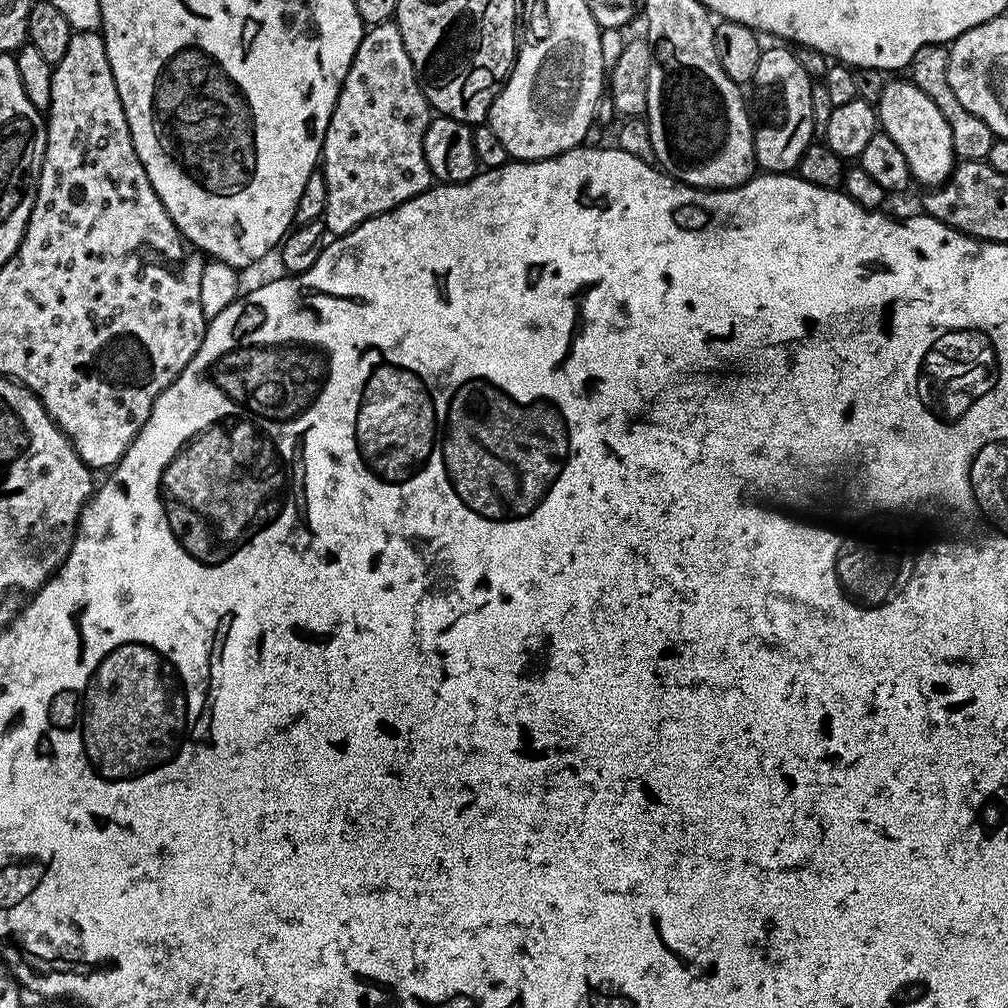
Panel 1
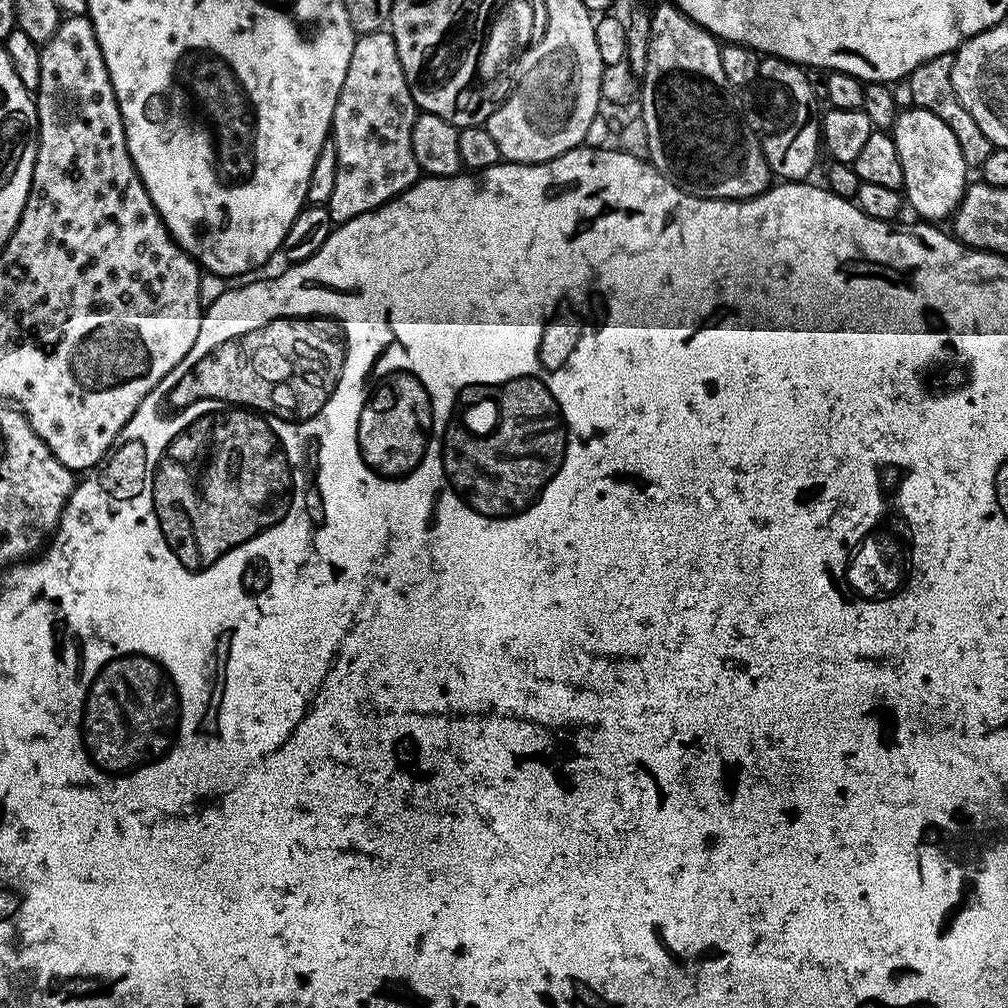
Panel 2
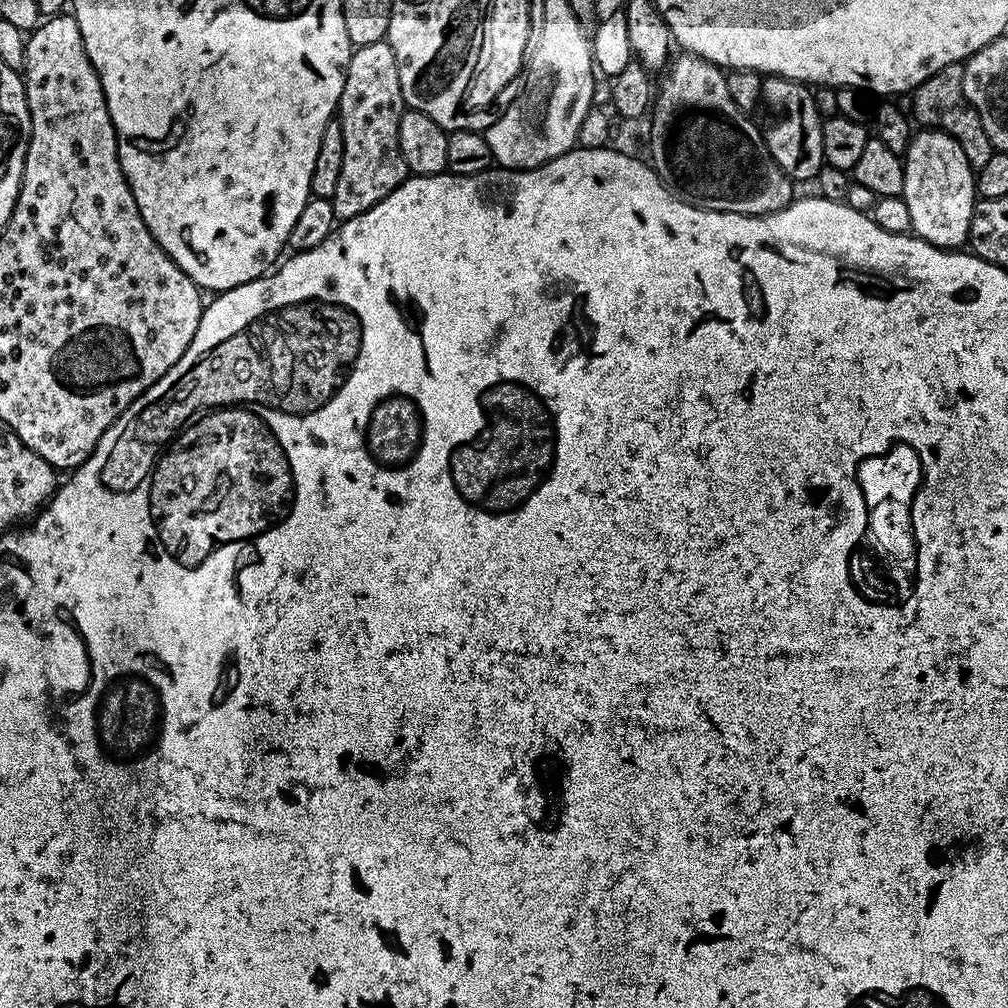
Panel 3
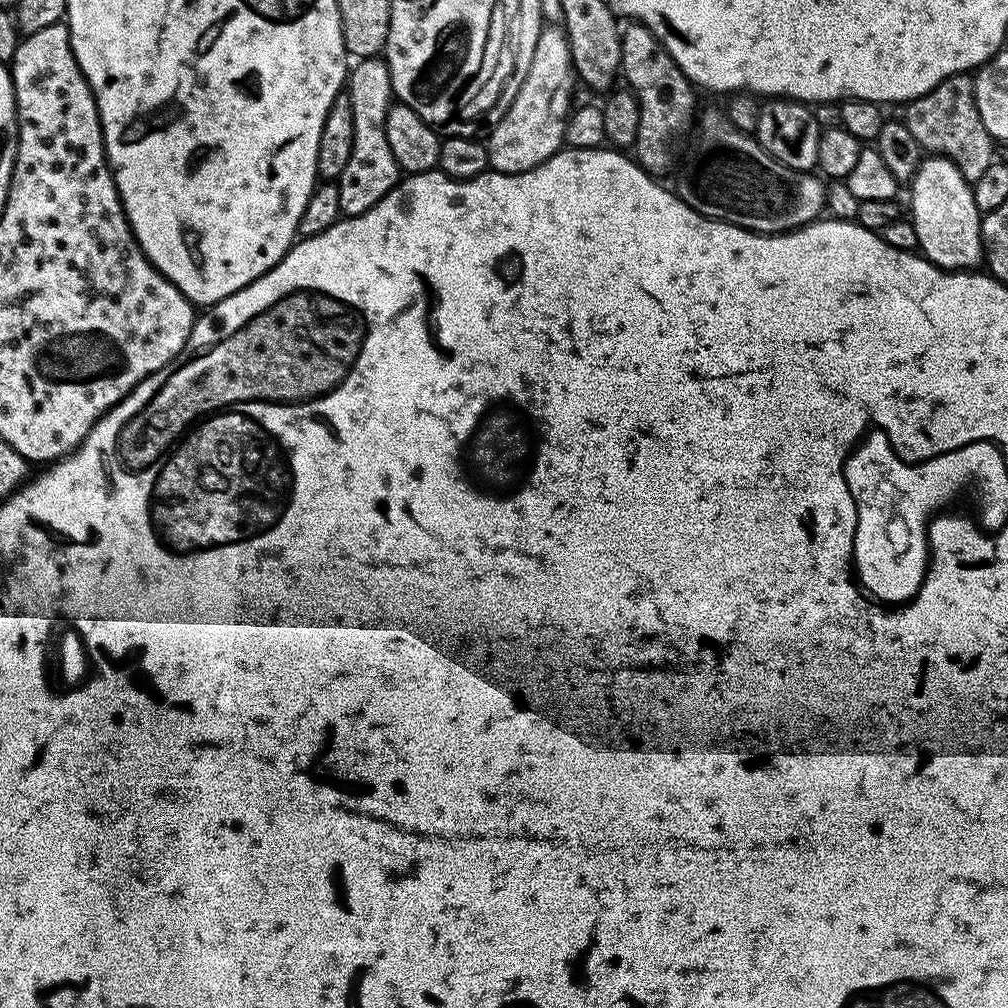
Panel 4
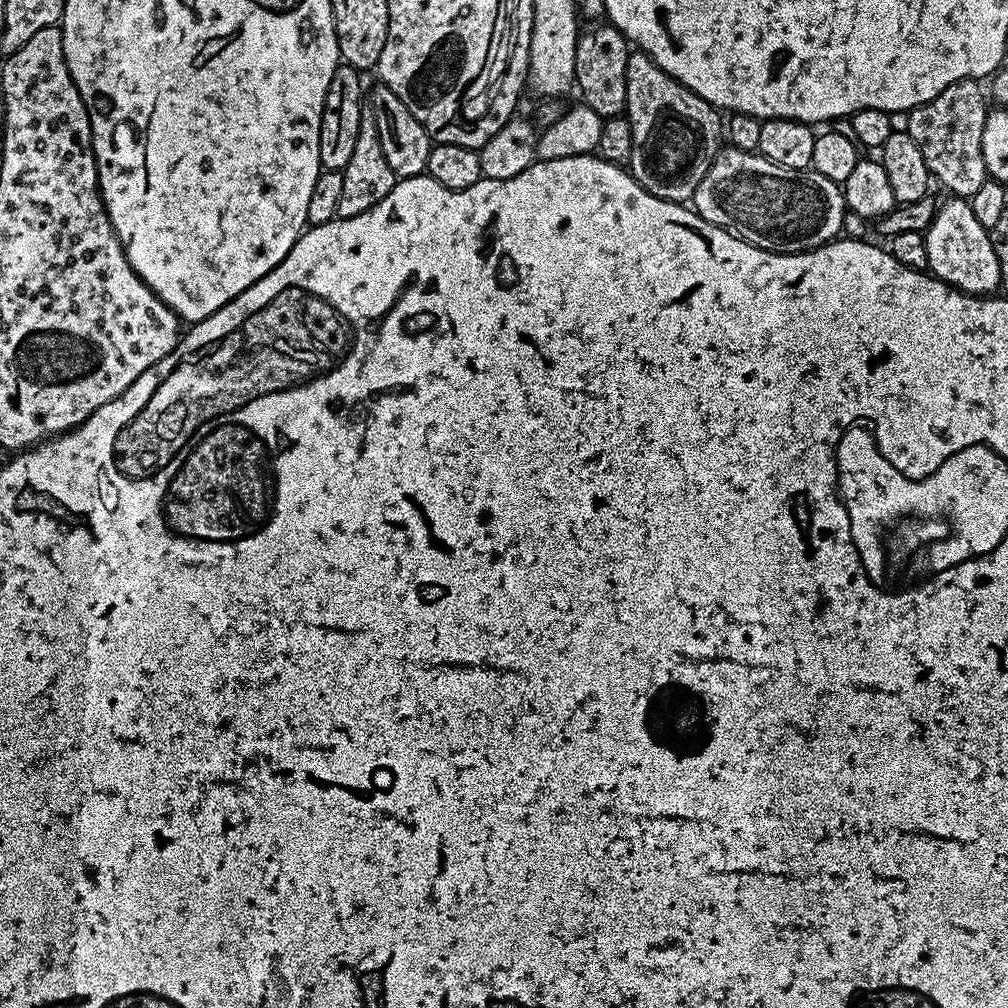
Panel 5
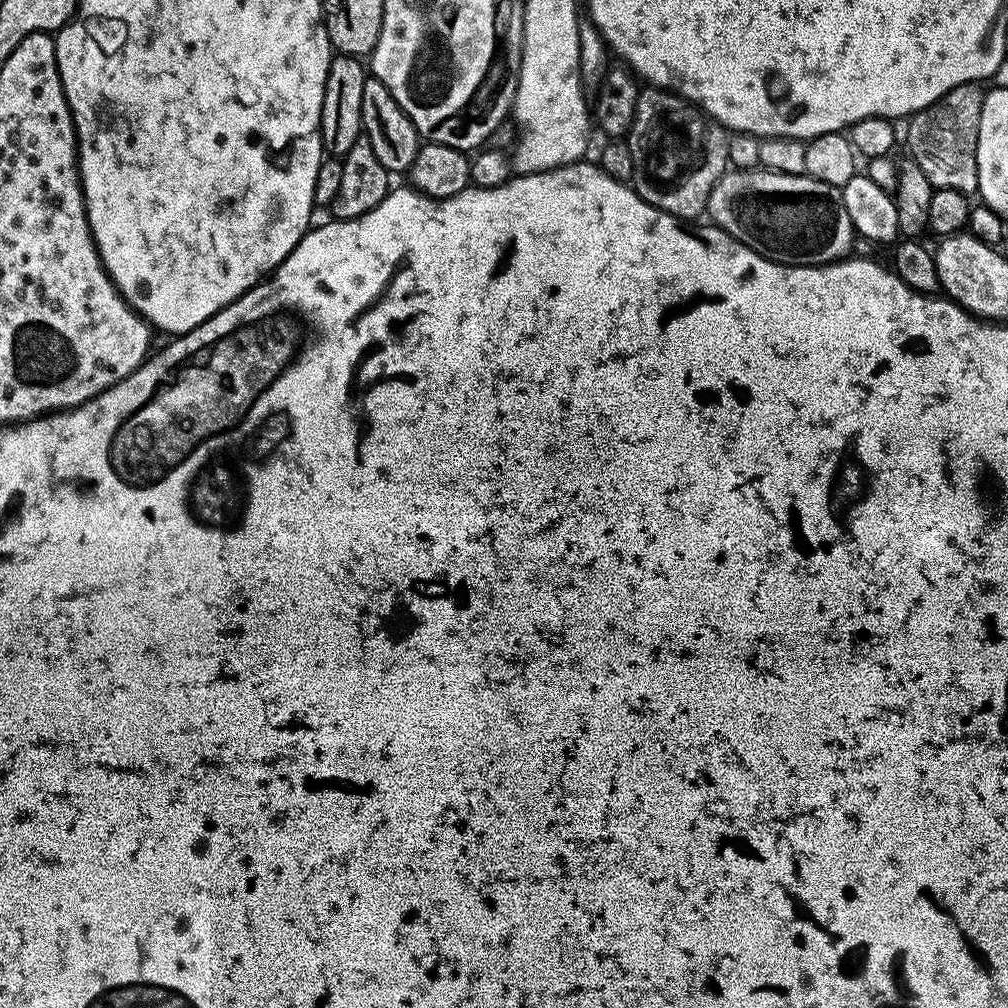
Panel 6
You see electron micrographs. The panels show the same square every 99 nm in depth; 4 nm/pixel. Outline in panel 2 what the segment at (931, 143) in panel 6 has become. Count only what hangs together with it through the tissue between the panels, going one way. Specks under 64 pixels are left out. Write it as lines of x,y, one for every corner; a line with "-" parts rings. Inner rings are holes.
951,52
938,54
938,58
927,60
918,66
907,78
908,96
915,107
922,110
930,110
930,114
938,114
946,126
950,126
954,138
958,138
958,146
962,146
962,158
966,158
969,169
979,170
982,162
986,162
987,156
992,153
993,144
986,134
982,134
982,129
978,127
978,122
974,122
970,110
958,102
958,94
954,94
954,82
952,81
952,71
954,70
954,55

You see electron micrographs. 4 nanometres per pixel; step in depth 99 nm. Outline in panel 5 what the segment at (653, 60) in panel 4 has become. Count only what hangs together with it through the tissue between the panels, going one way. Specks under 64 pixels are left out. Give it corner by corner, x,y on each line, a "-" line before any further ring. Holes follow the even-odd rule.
632,50
628,53
628,61
626,62
626,117
629,122
630,130
633,134
633,150
632,157
629,158
627,167
630,169
632,177
645,188
650,194
654,194
663,200
669,200
675,204
684,204
691,201
694,190
698,186
698,182
702,182
702,178
706,174
706,170
712,165
712,159
716,156
718,149
722,144
722,116
717,109
713,108
710,102
706,102
698,94
694,94
686,86
682,86
682,82
675,80
670,74
666,74
666,70
662,70
652,59
639,50

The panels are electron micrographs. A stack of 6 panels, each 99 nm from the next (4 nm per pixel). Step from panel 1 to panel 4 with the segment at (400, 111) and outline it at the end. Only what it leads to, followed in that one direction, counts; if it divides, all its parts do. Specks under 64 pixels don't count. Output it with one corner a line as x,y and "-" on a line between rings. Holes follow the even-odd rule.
365,56
351,65
346,81
346,95
350,98
350,106
354,114
354,146
350,150
350,162
346,162
346,170
342,170
338,181
338,202
340,211
345,217
357,216
373,208
395,184
402,179
402,169
394,158
394,150
390,150
390,141
386,139
386,114
394,103
390,70
387,62
380,56

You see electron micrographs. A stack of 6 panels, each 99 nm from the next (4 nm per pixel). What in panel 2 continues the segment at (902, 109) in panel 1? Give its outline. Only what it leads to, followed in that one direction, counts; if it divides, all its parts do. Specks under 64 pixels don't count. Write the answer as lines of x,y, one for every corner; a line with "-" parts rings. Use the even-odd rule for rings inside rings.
915,106
901,111
896,118
896,125
890,129
894,146
898,146
898,158
902,158
902,178
904,179
903,195
909,209
917,212
919,219
924,222
944,222
960,204
964,192
970,183
970,169
966,158
962,158
962,146
958,146
958,138
950,131
950,126
938,118
938,114
930,114
930,110
922,110

